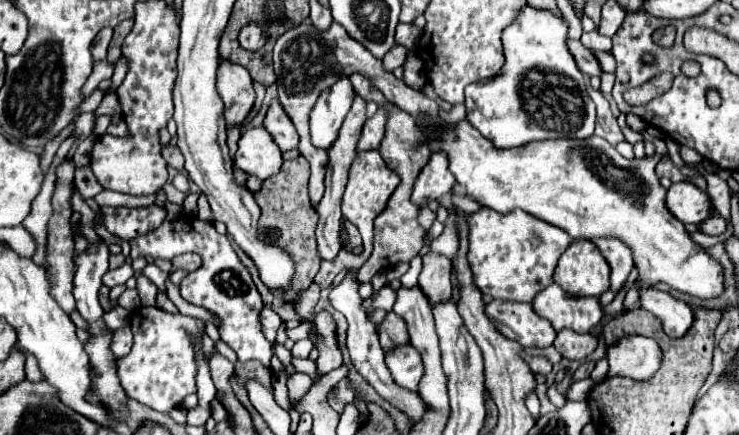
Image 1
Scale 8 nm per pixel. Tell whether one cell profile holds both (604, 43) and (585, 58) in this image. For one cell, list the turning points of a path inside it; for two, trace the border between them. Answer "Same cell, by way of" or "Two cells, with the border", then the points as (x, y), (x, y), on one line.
Two cells, with the border (580, 40), (584, 45), (586, 45), (586, 47), (589, 47), (591, 50), (594, 51)

